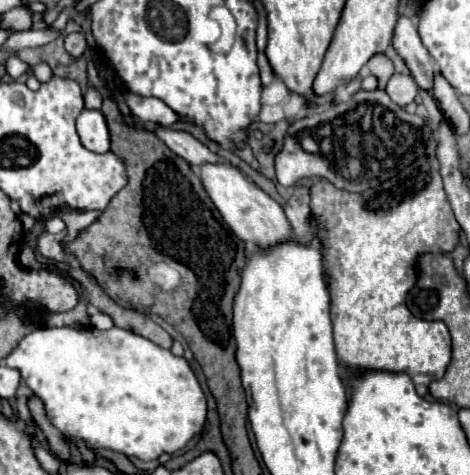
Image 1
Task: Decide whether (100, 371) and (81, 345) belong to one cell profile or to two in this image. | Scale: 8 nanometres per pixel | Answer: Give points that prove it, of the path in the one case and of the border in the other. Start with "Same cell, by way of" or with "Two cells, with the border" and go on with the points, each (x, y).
Same cell, by way of (86, 360)

